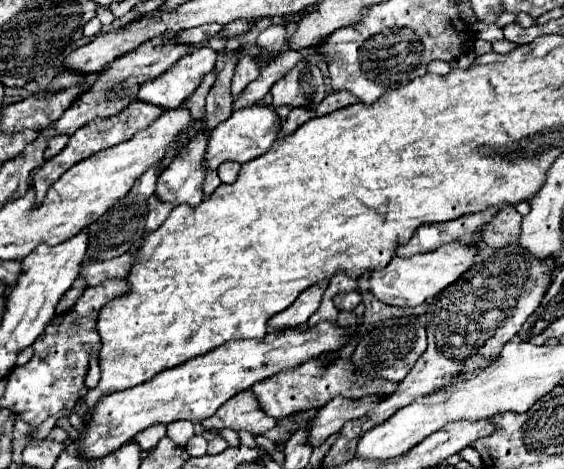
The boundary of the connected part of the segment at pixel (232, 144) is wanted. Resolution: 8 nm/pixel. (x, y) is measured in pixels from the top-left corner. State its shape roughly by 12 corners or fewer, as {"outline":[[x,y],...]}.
{"outline":[[260,103],[210,131],[206,169],[248,163],[278,137],[278,113]]}

